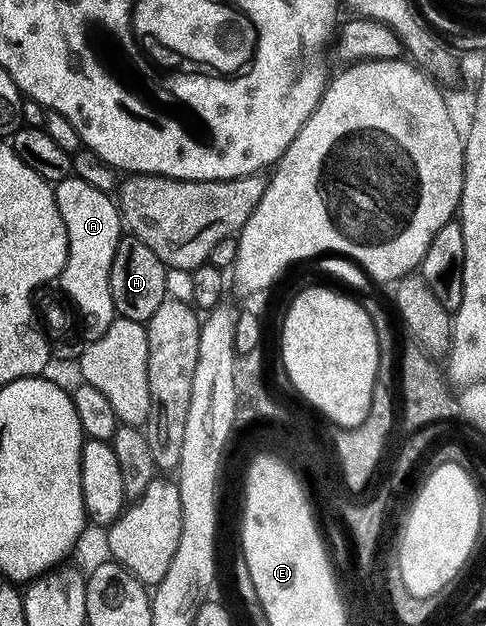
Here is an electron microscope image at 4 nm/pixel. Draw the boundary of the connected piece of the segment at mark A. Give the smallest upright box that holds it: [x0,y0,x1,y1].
[53,176,123,343]

